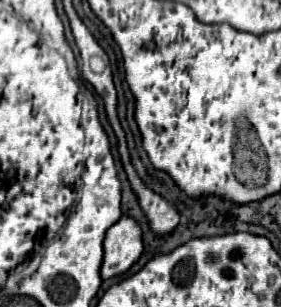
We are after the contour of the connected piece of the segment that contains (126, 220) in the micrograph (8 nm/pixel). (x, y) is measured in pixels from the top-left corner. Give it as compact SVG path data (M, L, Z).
M124 215L110 231L104 241L104 263L102 263L102 279L110 279L114 275L122 275L128 271L144 251L142 227L130 215Z

